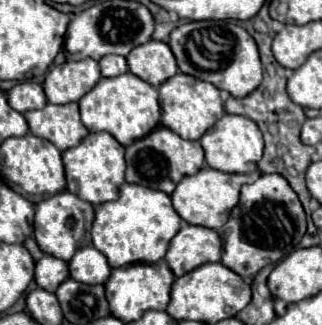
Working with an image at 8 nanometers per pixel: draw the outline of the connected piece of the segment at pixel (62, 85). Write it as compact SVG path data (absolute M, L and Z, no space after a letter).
M93 59L67 61L49 71L43 89L49 103L63 105L63 103L79 101L85 93L89 93L95 87L99 79L101 79L101 71L97 61Z

